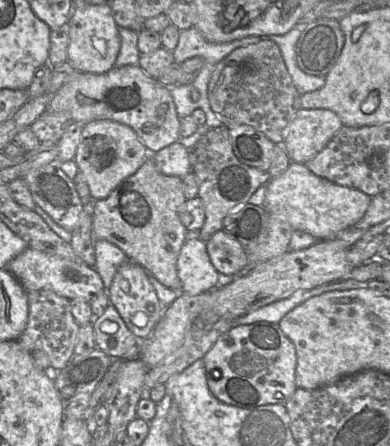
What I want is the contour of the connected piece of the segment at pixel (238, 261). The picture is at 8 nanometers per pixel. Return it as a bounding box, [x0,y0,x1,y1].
[206,229,249,279]

